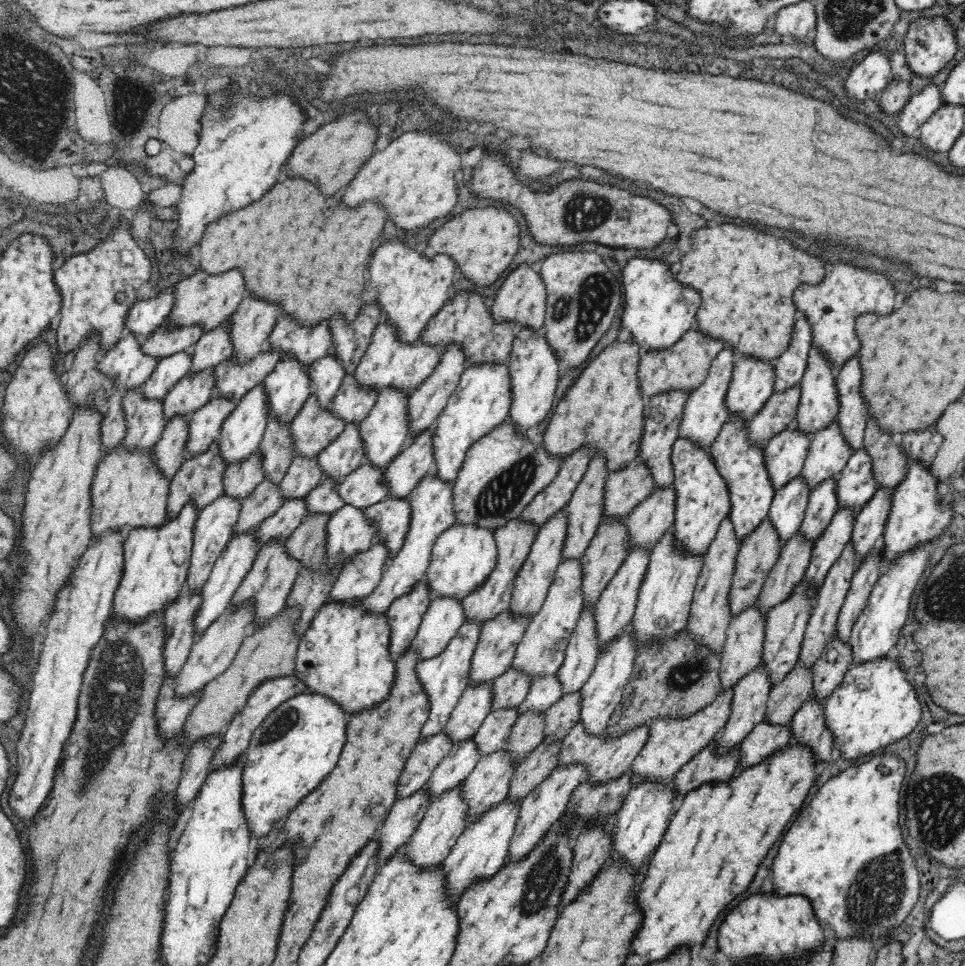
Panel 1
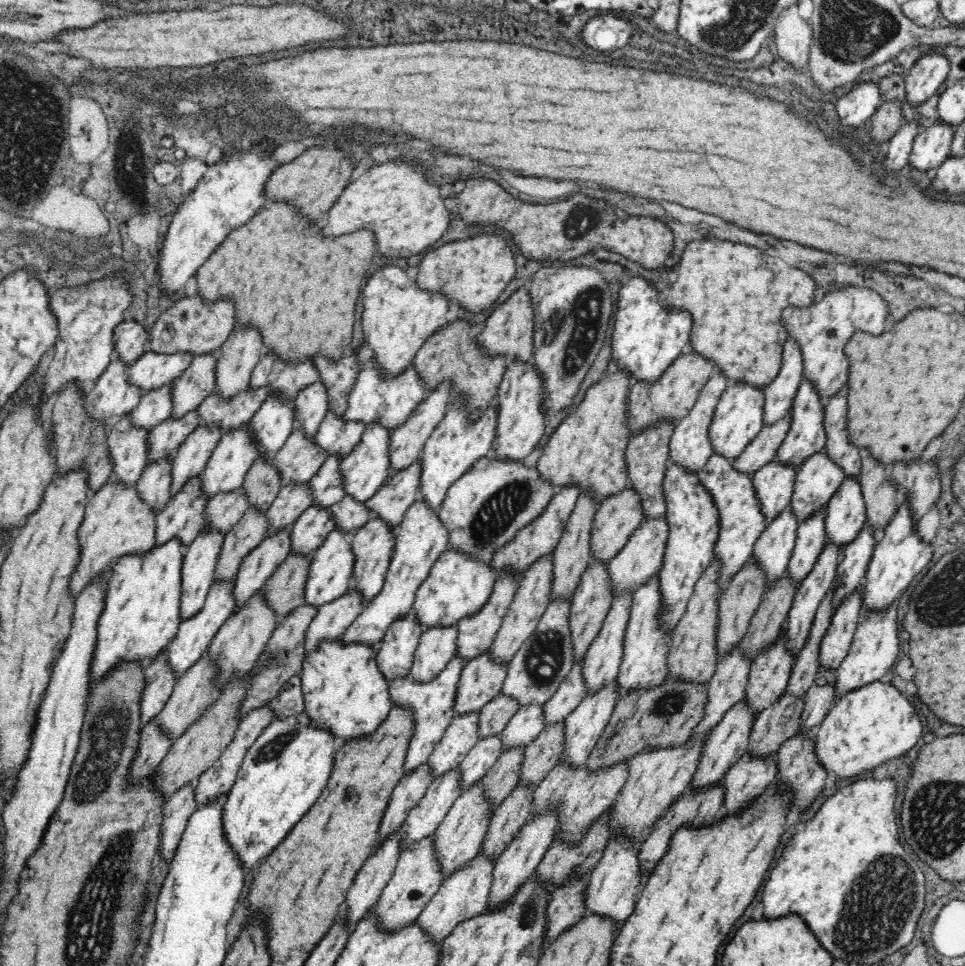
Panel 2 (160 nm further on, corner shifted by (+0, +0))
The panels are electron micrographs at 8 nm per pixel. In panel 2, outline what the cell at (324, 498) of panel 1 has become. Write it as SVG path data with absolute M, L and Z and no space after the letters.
M312 505L290 529L290 556L303 556L311 560L326 536L334 530L334 515L331 511Z

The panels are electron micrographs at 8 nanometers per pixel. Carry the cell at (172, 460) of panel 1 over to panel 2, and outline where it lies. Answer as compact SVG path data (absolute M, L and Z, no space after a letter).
M168 461L150 463L134 486L138 497L155 515L166 508L170 499L170 472L171 464Z

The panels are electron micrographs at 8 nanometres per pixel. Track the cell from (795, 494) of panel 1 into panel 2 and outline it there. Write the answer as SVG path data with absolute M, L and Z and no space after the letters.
M789 506L767 526L753 547L754 563L765 574L765 591L776 586L784 578L789 558L795 548L798 526Z

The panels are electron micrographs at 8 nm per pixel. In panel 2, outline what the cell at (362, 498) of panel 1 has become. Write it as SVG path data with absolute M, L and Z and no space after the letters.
M348 495L334 503L329 510L334 515L335 530L346 536L353 536L364 524L375 519L364 503L354 503L354 499Z

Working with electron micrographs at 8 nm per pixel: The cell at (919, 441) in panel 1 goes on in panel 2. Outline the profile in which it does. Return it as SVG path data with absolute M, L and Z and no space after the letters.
M918 460L909 465L890 466L890 481L903 501L911 509L913 528L919 528L921 519L940 498L941 482L938 467L932 462Z

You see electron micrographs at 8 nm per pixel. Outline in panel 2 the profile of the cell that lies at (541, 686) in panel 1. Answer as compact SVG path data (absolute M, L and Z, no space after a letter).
M542 705L520 707L499 734L500 752L525 748L544 730Z

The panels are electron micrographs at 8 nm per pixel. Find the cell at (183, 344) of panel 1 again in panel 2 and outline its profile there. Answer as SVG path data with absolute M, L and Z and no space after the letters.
M149 351L129 366L126 381L145 395L166 385L173 386L192 361L190 353L164 355Z

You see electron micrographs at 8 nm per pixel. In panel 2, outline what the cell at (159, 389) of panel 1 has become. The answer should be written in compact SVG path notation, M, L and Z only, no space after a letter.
M166 385L142 395L129 416L132 427L144 429L146 434L150 434L153 428L168 420L172 412L172 390L172 386Z

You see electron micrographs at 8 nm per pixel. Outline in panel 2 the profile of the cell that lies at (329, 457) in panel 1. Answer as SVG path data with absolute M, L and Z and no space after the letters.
M328 457L307 484L312 491L314 505L321 510L329 509L345 497L340 477L340 461L338 457Z

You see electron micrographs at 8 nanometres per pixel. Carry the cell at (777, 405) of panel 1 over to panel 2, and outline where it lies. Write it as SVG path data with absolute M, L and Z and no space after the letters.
M788 412L777 423L763 427L757 437L746 446L745 451L731 462L732 467L738 473L753 476L754 473L773 461L790 428L790 418L792 415Z

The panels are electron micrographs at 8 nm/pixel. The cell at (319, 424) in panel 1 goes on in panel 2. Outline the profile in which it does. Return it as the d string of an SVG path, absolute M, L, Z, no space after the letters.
M300 427L294 428L276 453L274 465L284 486L306 486L327 459L313 439L306 439Z

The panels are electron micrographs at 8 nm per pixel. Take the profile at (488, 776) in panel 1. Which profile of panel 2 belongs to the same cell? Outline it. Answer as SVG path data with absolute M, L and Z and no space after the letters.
M480 782L476 783L471 789L462 793L450 808L450 812L446 814L440 826L436 829L434 834L434 855L436 861L440 865L442 871L443 883L452 873L465 869L472 859L478 856L482 840L486 836L490 821L488 820L489 810L488 803L482 795L482 785Z

